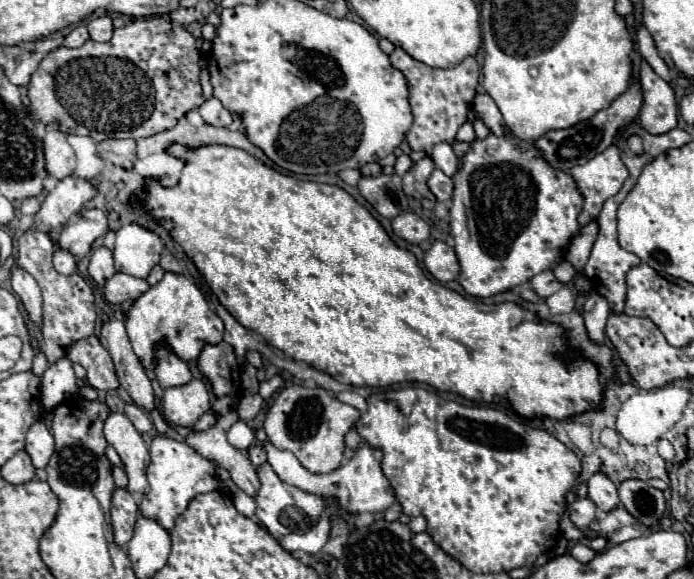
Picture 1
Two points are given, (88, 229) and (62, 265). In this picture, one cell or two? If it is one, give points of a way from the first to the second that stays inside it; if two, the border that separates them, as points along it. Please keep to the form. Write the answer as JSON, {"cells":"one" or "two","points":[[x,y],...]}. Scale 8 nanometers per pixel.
{"cells":"two","points":[[58,247],[61,247],[63,250],[68,250],[73,256],[76,256],[76,259],[80,261]]}

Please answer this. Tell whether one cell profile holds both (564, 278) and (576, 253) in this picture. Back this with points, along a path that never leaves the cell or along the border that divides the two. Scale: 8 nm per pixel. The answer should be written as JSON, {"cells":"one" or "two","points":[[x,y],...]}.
{"cells":"two","points":[[563,258],[567,259],[573,265],[573,268],[575,268],[576,270],[576,275]]}

